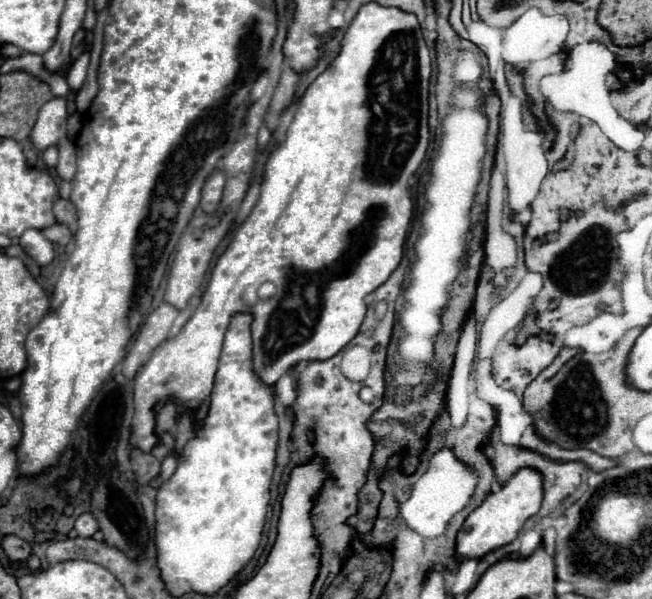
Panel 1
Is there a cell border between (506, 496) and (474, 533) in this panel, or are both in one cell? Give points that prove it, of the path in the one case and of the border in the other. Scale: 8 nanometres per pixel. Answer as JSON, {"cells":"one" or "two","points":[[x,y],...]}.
{"cells":"one","points":[[494,515]]}

